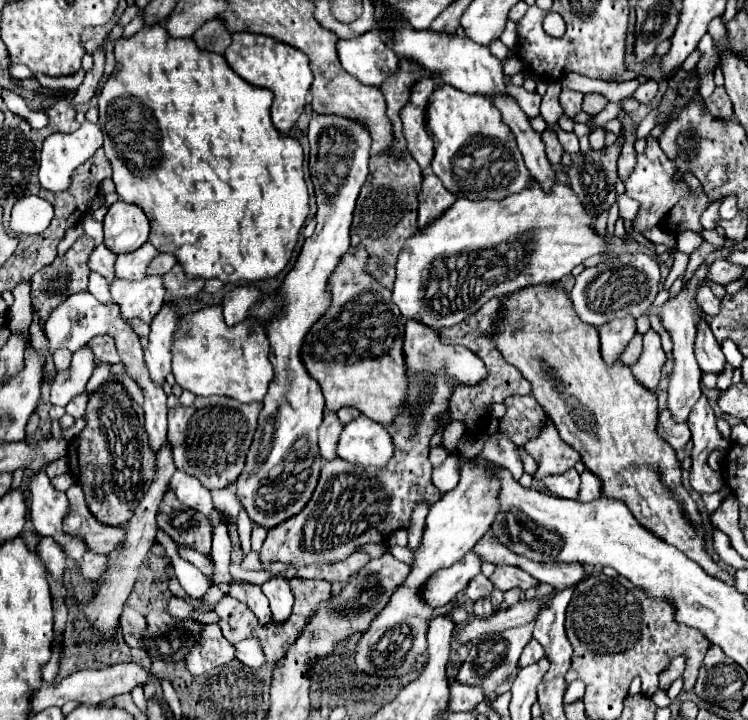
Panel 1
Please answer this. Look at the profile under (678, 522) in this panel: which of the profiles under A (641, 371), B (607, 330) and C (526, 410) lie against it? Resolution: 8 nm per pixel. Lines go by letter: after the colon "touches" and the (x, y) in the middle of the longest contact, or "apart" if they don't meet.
A: touches (640, 383)
B: touches (600, 351)
C: touches (539, 404)

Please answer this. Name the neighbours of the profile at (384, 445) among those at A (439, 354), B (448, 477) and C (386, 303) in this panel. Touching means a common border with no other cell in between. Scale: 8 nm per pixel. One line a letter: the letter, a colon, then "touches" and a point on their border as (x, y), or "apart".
A: touches (372, 465)
B: apart
C: touches (373, 420)

